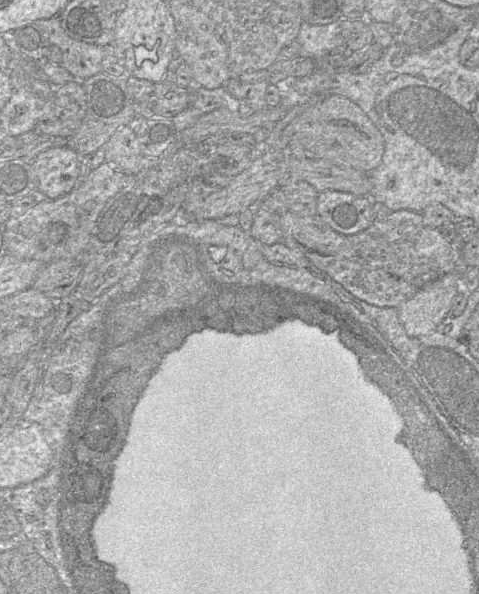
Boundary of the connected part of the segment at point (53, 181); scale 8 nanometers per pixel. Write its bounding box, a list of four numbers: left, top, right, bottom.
[32,147,81,200]

